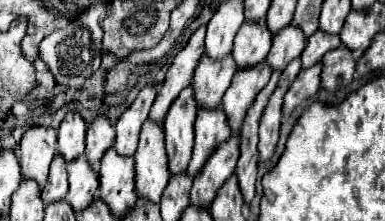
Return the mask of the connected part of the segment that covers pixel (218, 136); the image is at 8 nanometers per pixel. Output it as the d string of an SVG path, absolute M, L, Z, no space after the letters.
M198 109L194 123L194 149L188 163L188 173L196 177L200 167L212 155L212 151L230 137L230 125L226 113L220 109Z

